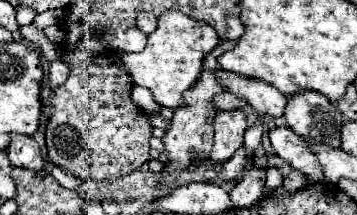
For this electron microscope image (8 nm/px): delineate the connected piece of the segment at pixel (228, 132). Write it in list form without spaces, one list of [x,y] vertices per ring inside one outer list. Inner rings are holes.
[[[241,109],[219,111],[213,119],[213,149],[209,157],[215,163],[223,163],[243,145],[243,133],[247,129],[247,115]]]

